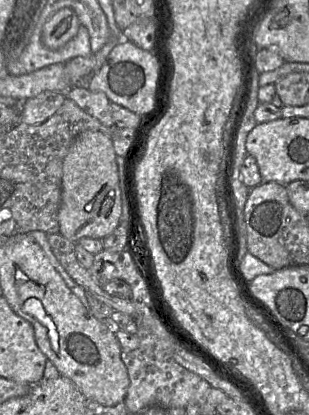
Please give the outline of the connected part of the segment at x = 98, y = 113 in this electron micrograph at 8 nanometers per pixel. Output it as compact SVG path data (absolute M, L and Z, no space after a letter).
M73 87L65 91L67 99L74 101L82 110L98 119L103 125L114 125L111 104L107 95L103 92L92 92L87 88Z

